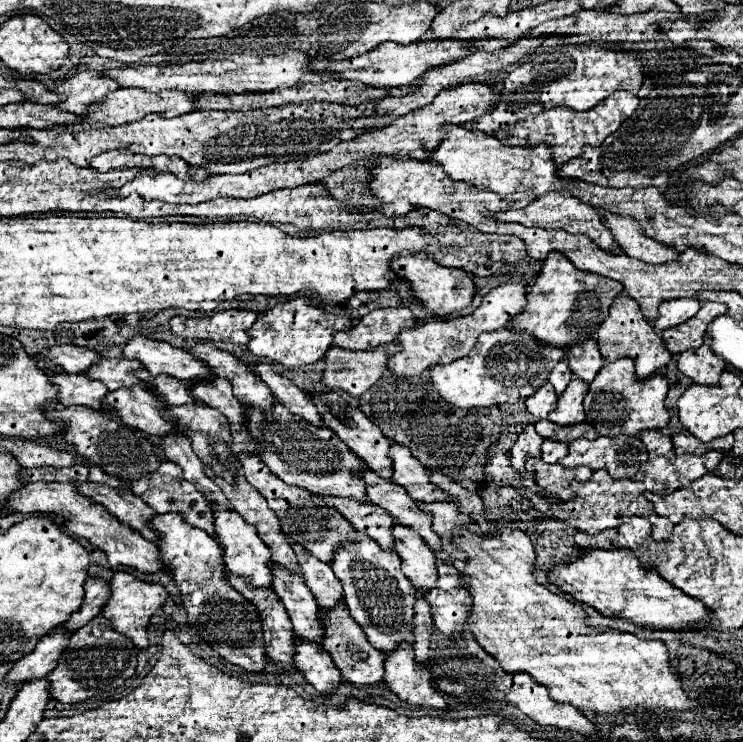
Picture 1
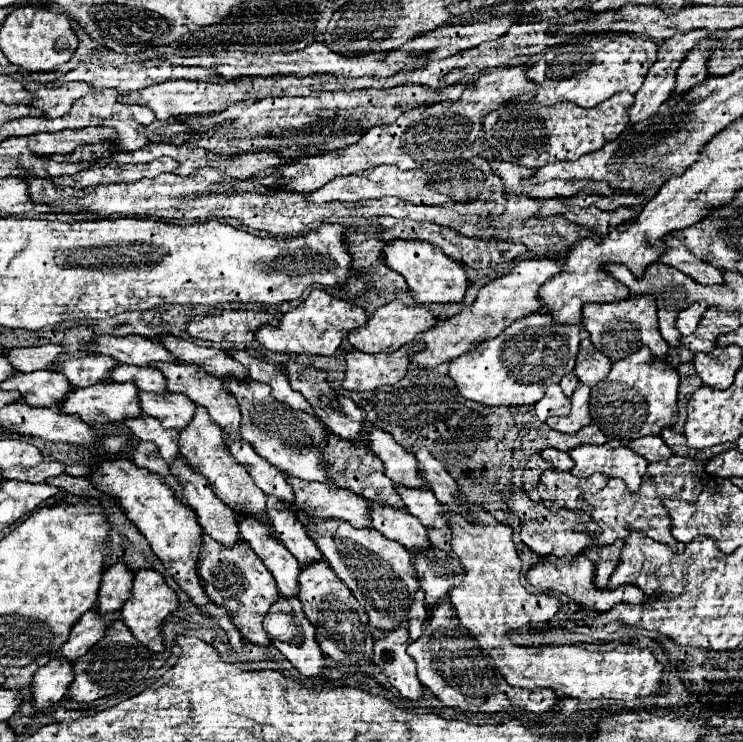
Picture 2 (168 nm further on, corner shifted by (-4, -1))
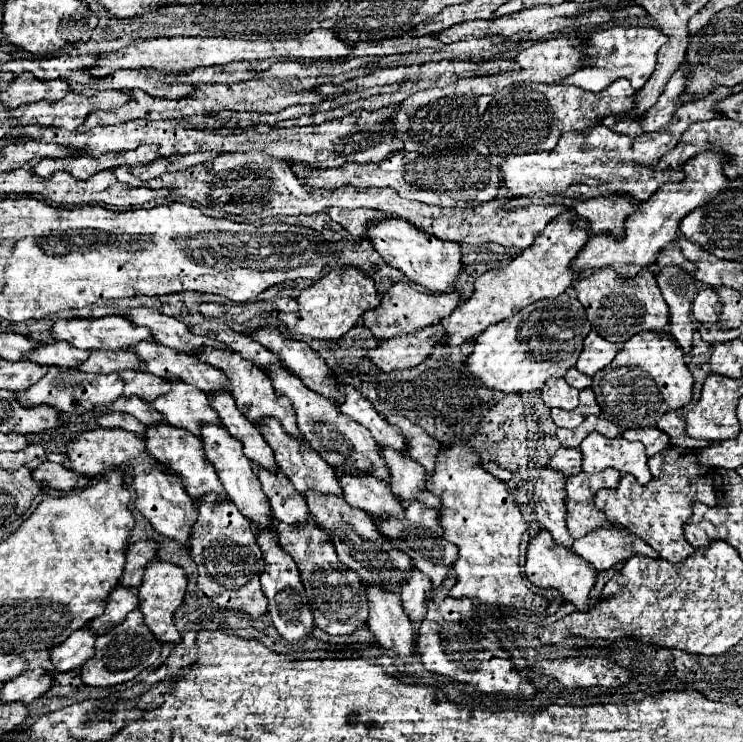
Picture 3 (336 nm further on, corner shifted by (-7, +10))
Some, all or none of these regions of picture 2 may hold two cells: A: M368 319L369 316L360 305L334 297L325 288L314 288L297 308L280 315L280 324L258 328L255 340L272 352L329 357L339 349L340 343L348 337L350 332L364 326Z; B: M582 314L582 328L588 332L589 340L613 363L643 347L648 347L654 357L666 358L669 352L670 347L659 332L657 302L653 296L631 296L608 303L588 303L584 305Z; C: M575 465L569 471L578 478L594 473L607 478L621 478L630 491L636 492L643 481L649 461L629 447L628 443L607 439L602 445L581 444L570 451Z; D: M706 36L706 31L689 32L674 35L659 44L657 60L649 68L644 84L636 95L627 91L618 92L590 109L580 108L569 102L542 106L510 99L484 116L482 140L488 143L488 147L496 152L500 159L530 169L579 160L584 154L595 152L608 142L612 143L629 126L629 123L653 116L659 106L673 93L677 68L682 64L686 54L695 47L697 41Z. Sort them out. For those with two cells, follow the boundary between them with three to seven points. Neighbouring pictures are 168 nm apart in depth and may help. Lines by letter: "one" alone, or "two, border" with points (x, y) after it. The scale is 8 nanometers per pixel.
A: one
B: one
C: one
D: two, border (635, 95), (628, 113), (630, 122)

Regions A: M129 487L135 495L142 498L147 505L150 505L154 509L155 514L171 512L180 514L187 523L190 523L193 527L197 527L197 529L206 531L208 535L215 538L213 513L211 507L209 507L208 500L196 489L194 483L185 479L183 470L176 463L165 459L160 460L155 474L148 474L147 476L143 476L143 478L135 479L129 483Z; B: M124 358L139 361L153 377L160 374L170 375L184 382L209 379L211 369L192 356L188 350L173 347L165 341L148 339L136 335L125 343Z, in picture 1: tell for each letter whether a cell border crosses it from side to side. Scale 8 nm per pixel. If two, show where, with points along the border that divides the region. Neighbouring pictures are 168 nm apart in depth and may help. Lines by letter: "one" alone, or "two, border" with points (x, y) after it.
A: one
B: one

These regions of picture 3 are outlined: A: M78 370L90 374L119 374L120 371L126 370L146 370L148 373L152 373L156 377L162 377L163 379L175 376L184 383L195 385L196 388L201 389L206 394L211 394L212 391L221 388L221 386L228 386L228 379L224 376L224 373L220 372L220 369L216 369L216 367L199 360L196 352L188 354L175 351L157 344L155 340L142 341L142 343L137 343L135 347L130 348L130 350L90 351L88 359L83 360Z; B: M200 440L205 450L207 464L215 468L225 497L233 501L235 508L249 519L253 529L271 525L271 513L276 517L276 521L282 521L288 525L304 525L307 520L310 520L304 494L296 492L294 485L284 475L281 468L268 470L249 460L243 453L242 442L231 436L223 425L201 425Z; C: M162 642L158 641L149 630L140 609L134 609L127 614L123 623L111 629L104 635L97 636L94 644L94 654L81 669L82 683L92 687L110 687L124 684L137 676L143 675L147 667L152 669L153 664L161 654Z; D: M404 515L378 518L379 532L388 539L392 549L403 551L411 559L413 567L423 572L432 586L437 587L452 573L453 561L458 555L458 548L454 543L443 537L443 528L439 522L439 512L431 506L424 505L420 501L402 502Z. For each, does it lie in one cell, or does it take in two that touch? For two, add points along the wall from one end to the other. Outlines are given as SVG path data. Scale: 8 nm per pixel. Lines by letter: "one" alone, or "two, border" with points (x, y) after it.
A: two, border (129, 350), (136, 354), (146, 366), (146, 369)
B: two, border (252, 462), (251, 468), (270, 505), (271, 512)
C: one
D: one

